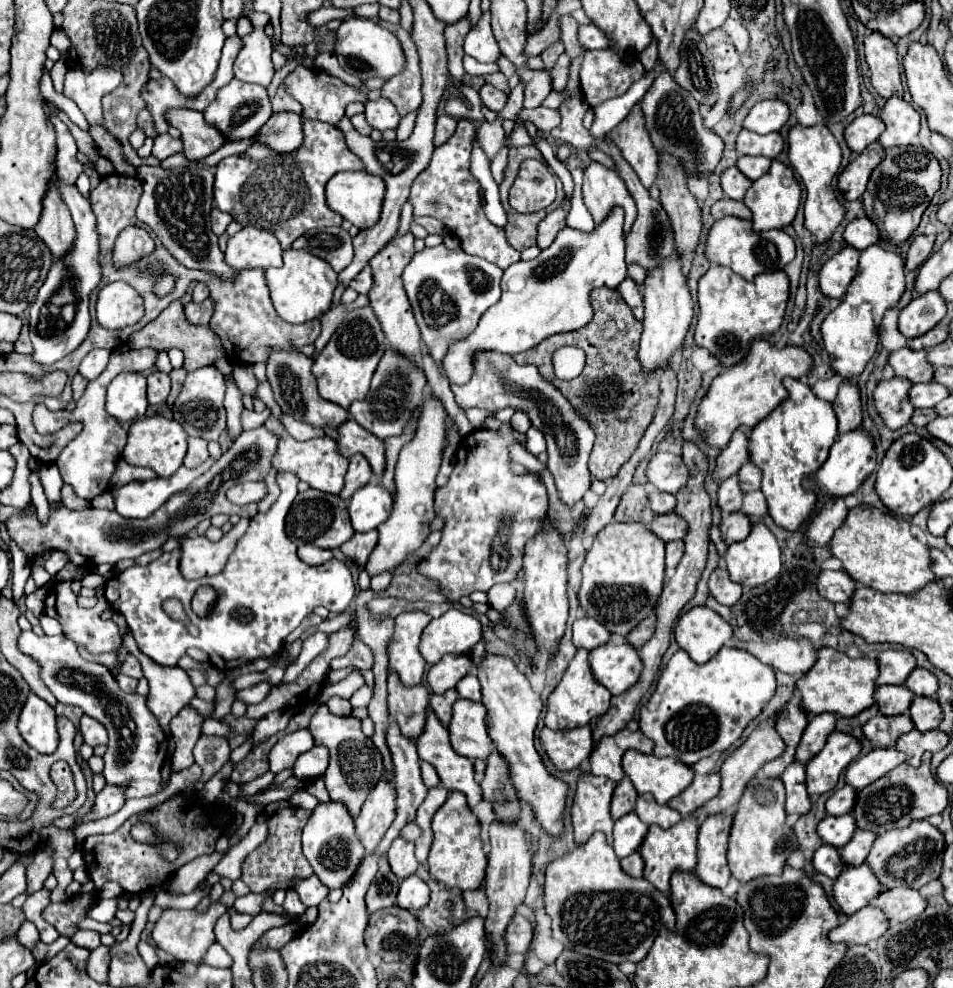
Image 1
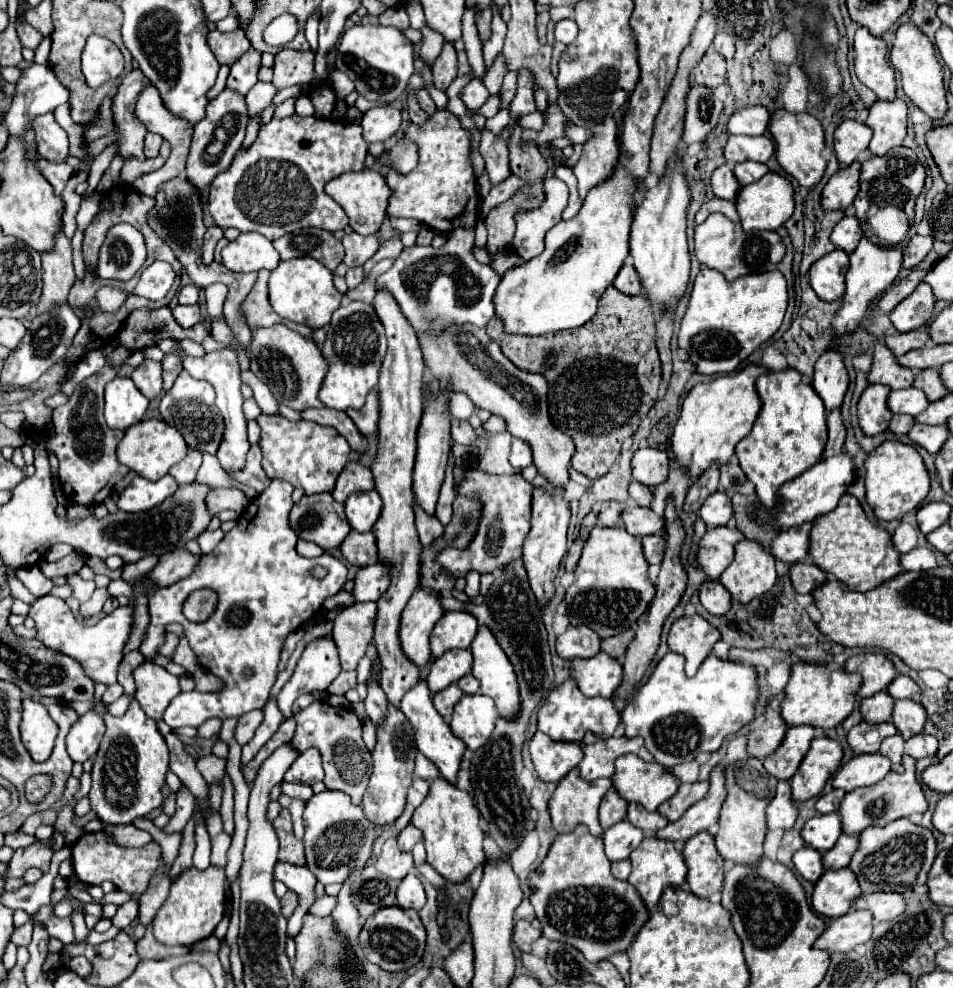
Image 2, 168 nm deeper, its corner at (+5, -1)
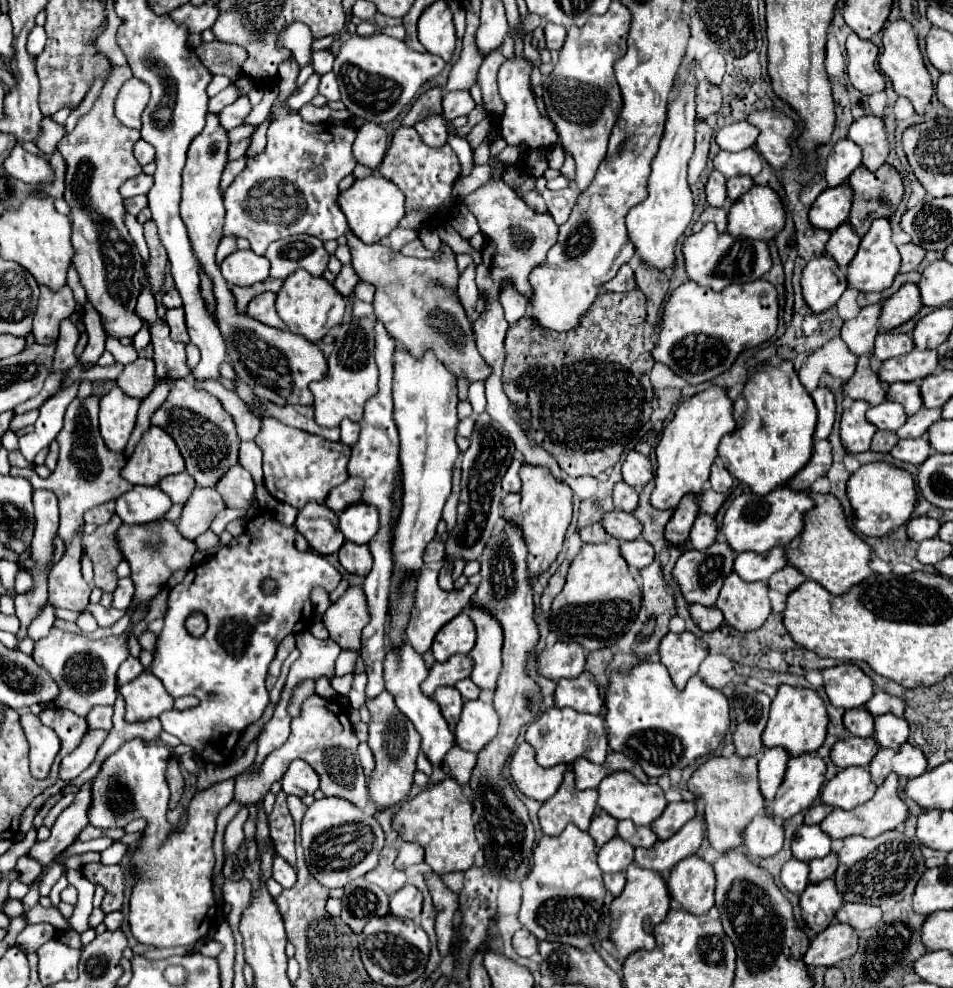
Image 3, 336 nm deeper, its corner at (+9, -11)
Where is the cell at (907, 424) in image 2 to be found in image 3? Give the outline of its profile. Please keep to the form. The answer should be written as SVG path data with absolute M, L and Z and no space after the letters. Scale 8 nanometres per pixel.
M878 430L872 438L872 446L870 450L878 450L878 452L890 452L898 442L896 432L888 432L888 430Z

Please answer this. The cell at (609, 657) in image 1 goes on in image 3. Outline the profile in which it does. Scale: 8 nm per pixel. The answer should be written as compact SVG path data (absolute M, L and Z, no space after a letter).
M582 672L582 676L574 680L560 680L554 696L556 706L572 708L578 712L600 714L604 706L604 692L590 672Z

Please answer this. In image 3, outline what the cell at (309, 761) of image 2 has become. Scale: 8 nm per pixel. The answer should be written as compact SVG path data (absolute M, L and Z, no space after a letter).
M294 760L282 776L280 784L286 794L294 794L300 798L304 794L314 794L318 790L318 774L308 762Z

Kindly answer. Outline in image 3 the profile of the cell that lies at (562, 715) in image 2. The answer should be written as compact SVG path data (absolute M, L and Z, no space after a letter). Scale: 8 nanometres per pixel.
M558 706L548 708L534 724L528 726L526 742L530 746L534 746L538 764L542 764L544 768L550 768L556 764L572 764L580 756L586 756L588 760L602 764L602 760L606 760L606 752L608 752L606 724L604 724L602 716L582 714L582 712L558 708Z

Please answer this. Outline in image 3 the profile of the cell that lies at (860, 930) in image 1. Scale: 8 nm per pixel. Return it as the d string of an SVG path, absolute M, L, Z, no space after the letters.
M832 922L824 932L820 932L808 952L804 954L804 962L808 968L814 966L834 966L858 950L858 934L850 924Z

